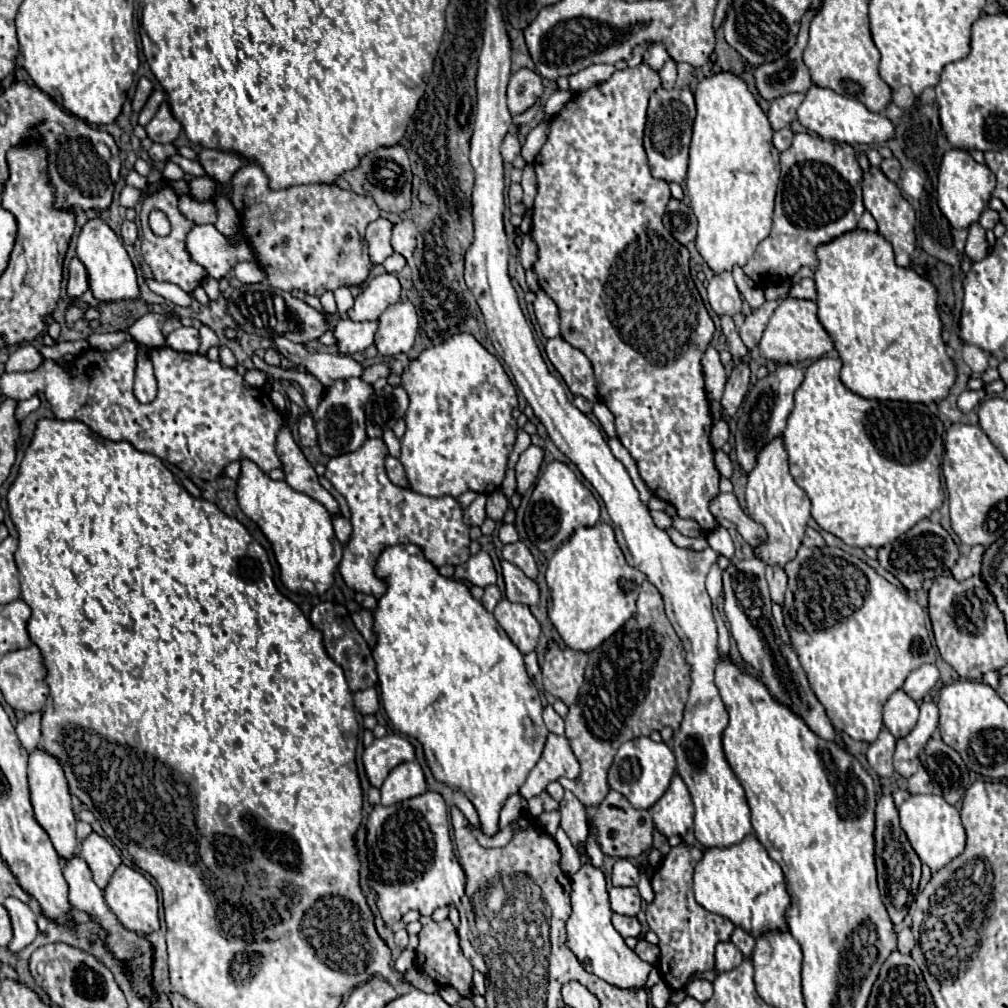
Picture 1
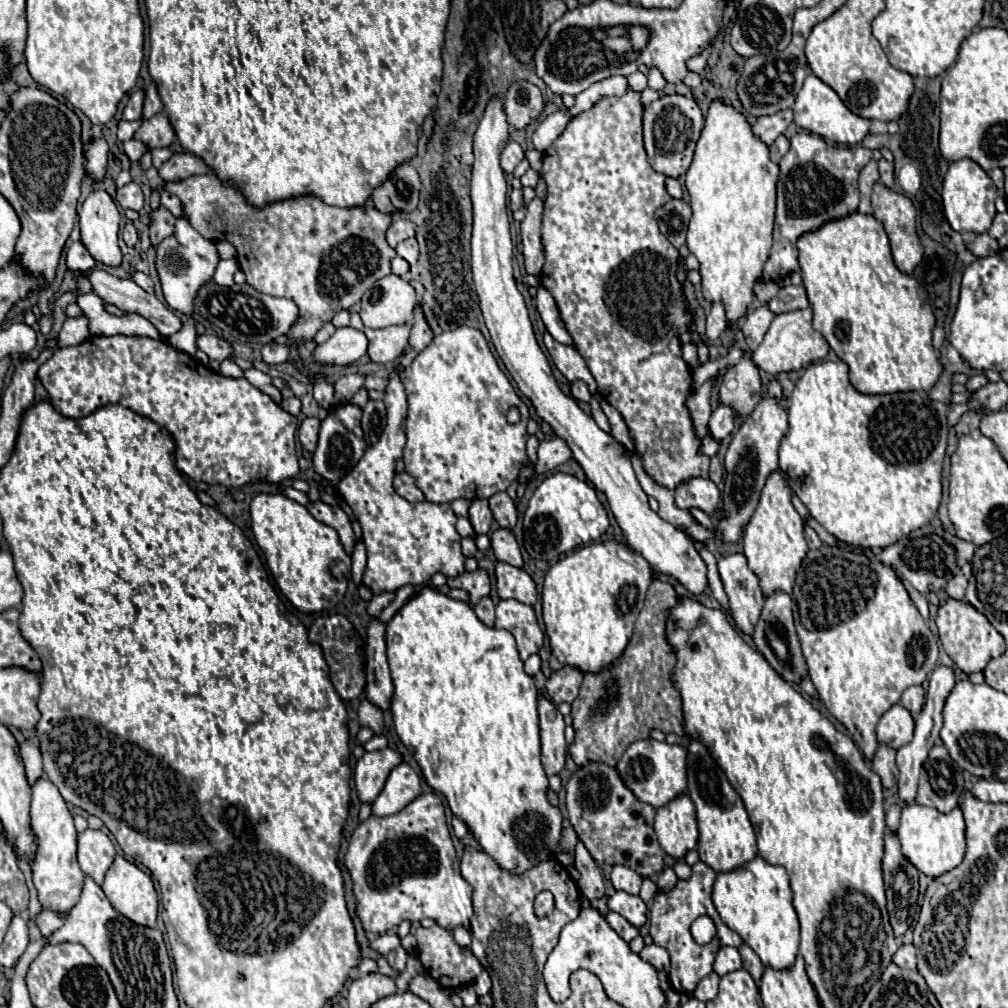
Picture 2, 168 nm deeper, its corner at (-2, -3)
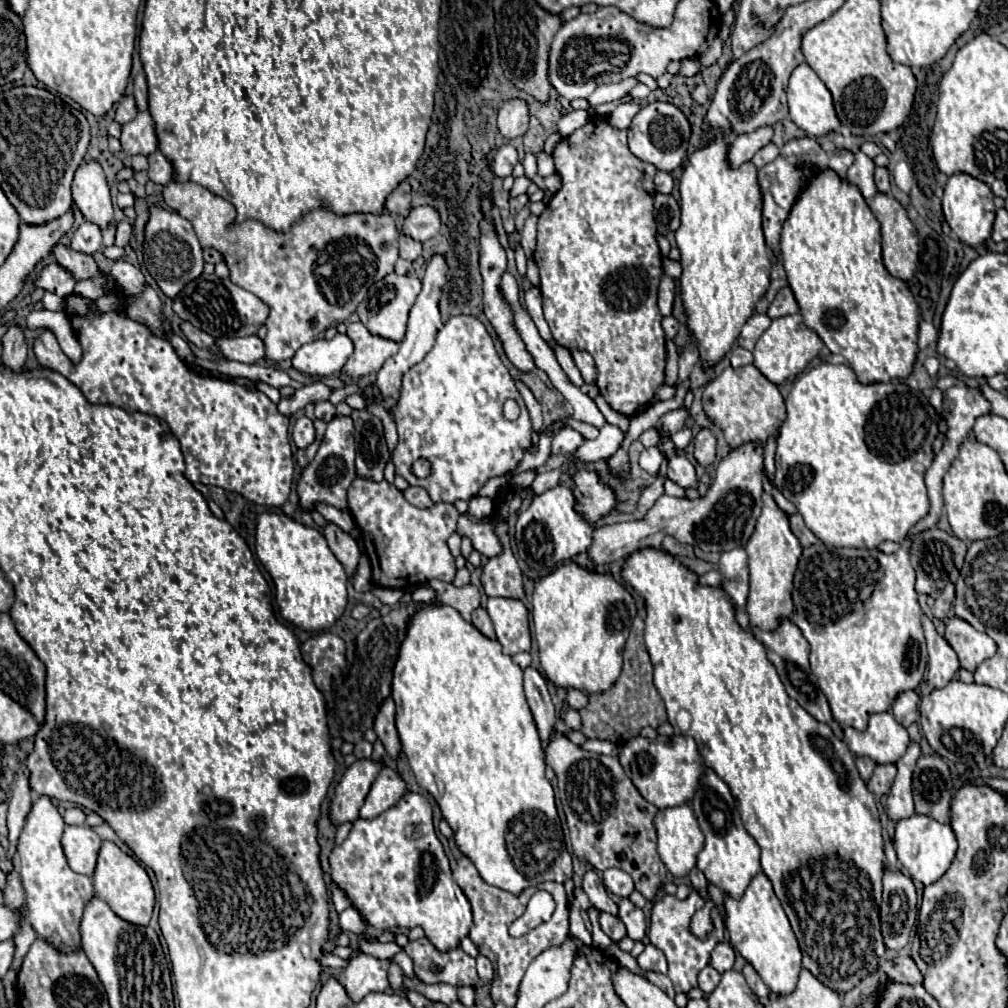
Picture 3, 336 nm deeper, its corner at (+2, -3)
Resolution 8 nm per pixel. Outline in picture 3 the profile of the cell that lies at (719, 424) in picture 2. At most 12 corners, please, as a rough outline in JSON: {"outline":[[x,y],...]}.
{"outline":[[708,429],[694,437],[694,457],[702,467],[714,463],[716,439]]}

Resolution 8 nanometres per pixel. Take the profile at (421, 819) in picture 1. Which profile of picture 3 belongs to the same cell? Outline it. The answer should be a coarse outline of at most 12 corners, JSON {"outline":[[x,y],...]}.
{"outline":[[426,797],[358,819],[332,881],[438,951],[472,927]]}

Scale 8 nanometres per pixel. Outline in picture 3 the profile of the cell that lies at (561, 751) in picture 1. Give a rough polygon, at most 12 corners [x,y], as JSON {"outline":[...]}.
{"outline":[[532,665],[524,669],[524,691],[548,745],[556,715],[546,679]]}

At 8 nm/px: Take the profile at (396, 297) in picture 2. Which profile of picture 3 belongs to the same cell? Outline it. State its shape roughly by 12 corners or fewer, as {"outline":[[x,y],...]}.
{"outline":[[390,273],[356,309],[364,327],[400,343],[420,279]]}

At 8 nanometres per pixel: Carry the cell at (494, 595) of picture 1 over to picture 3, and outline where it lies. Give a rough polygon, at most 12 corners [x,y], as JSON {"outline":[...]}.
{"outline":[[486,609],[472,613],[472,623],[484,637],[496,639]]}

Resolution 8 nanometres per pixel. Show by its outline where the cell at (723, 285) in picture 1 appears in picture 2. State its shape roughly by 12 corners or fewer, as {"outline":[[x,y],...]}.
{"outline":[[716,301],[706,319],[706,335],[716,341],[728,329],[726,307]]}

